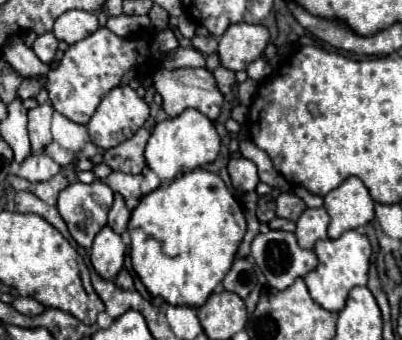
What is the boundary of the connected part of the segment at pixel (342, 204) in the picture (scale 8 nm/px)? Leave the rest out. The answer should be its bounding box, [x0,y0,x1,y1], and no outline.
[325,177,375,239]

